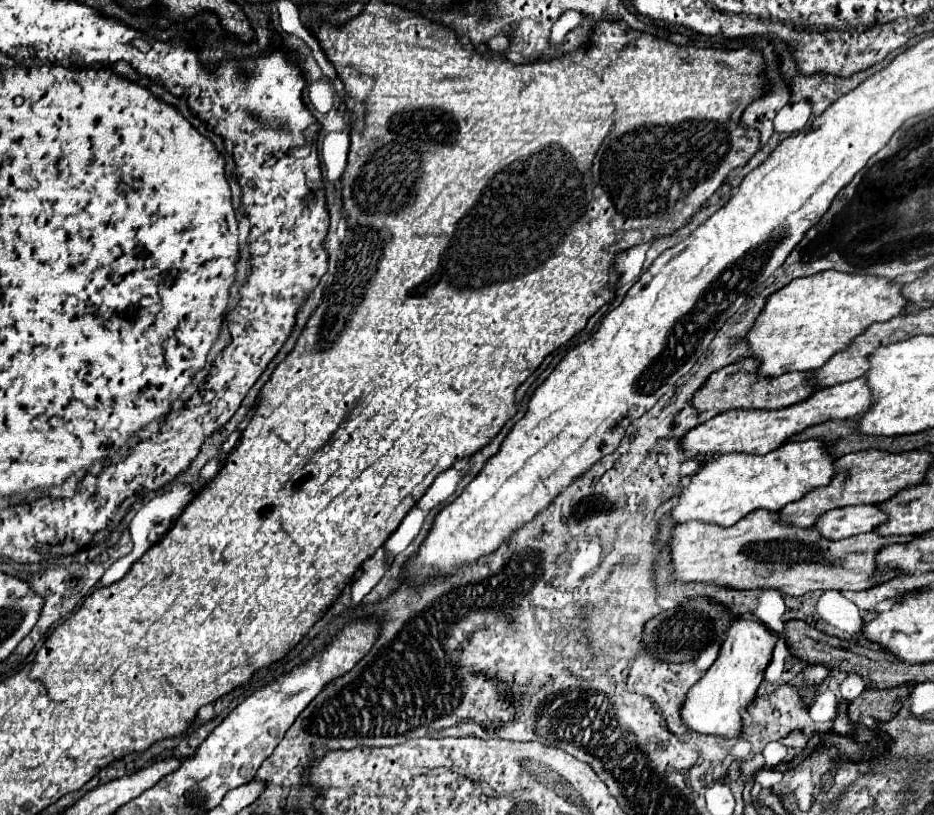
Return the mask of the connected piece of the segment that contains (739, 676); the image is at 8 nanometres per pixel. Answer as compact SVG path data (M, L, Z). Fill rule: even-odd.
M743 616L737 618L725 642L721 644L719 658L705 672L705 676L687 692L681 706L681 720L687 728L721 738L739 738L743 730L741 710L745 710L757 696L757 688L763 682L763 672L771 660L777 636L765 628L757 618Z

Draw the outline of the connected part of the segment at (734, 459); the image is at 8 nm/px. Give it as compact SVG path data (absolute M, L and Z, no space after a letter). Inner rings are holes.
M817 440L787 442L763 456L723 454L719 458L707 458L701 462L699 470L687 478L689 482L681 486L677 504L669 510L669 516L677 524L699 520L731 526L757 508L777 512L785 504L799 500L807 490L829 484L833 476L833 460L835 458L831 458Z

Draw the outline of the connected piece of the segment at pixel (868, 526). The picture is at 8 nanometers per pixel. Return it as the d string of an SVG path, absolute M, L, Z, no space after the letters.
M845 506L819 516L813 528L827 540L841 540L861 532L871 532L875 526L883 524L887 516L877 506Z

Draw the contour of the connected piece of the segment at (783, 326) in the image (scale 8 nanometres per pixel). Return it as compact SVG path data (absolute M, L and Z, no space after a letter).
M827 270L815 276L799 278L789 282L785 288L773 292L761 314L755 318L753 328L747 332L747 344L751 356L759 362L759 376L779 376L791 370L817 370L835 352L843 350L859 332L863 332L873 322L885 322L899 314L905 314L905 298L901 296L901 286L887 278L875 278L864 273L837 272Z

